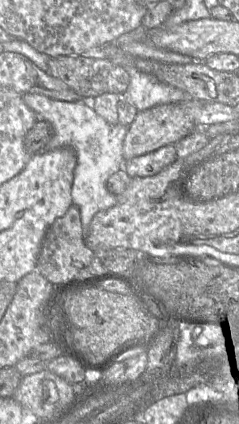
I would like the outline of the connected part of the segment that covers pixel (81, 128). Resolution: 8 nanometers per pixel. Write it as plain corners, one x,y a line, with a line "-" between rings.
30,93
24,95
25,104
35,112
38,120
49,122
54,128
54,137
45,150
70,148
77,156
72,186
72,202
80,210
84,231
87,231
93,217
101,211
113,207
117,195
107,189
108,179
123,169
123,145
129,127
109,124
96,113
90,101
59,101
44,95

